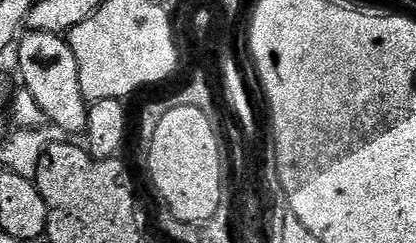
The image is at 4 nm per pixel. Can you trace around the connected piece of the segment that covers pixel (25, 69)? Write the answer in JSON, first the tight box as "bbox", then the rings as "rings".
{"bbox":[17,31,89,136],"rings":[[[41,31],[27,32],[17,44],[20,73],[26,85],[25,90],[45,113],[47,122],[61,127],[69,136],[87,132],[89,100],[81,91],[77,58],[67,40],[61,36]]]}

